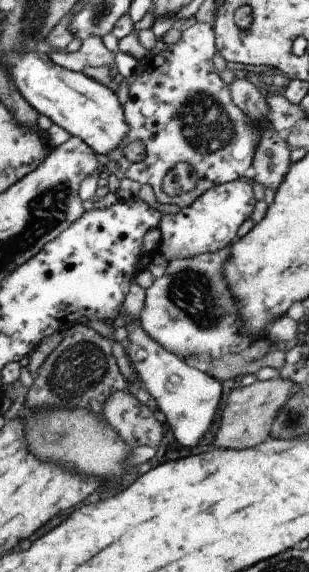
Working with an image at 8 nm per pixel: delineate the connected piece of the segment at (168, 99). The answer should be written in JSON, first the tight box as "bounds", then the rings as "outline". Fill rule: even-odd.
{"bounds":[109,21,264,209],"outline":[[[198,21],[192,27],[186,29],[181,39],[171,44],[161,56],[150,53],[139,60],[135,74],[138,78],[130,86],[129,101],[126,103],[128,120],[132,124],[132,134],[124,140],[124,146],[140,139],[148,146],[148,156],[142,162],[130,162],[126,158],[124,146],[120,146],[116,152],[109,154],[111,163],[109,168],[120,178],[131,178],[141,184],[150,184],[155,191],[158,202],[166,205],[173,204],[181,209],[191,207],[202,199],[204,194],[215,186],[236,182],[247,175],[253,174],[256,155],[259,154],[260,144],[264,142],[264,128],[252,116],[248,116],[235,103],[232,96],[232,85],[224,82],[224,78],[218,74],[214,66],[214,58],[218,54],[217,32],[215,26]],[[188,162],[196,168],[200,174],[200,184],[196,190],[182,194],[182,196],[170,196],[165,189],[165,178],[178,164]]]}

